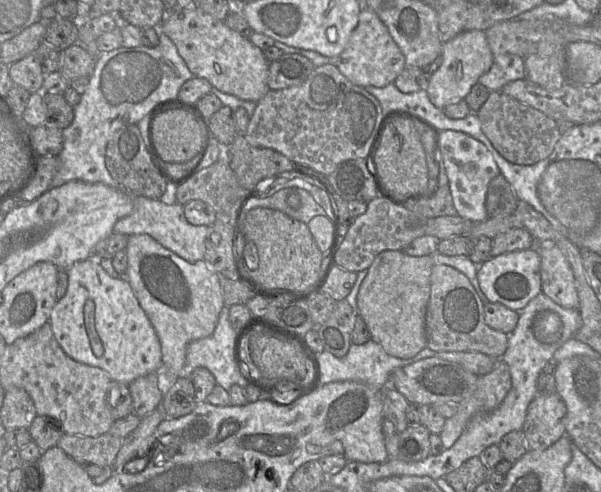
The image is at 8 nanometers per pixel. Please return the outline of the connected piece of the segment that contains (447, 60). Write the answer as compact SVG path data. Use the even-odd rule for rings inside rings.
M471 30L458 34L442 45L443 62L427 81L426 91L430 101L437 107L446 106L465 99L473 85L492 66L494 55L488 44L485 31Z

